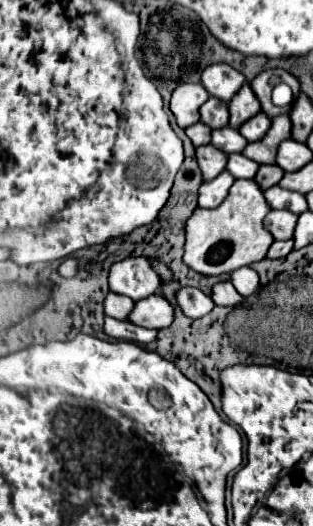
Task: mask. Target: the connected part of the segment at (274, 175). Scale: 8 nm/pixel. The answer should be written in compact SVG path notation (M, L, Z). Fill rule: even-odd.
M259 165L259 171L255 175L255 181L265 191L265 189L277 185L283 175L285 175L285 171L281 167L277 167L277 165Z

